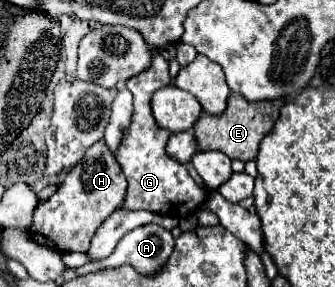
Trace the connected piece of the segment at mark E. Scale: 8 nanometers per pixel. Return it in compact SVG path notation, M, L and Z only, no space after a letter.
M230 94L228 106L222 114L210 116L210 114L202 112L200 118L196 120L196 124L192 126L198 150L220 150L228 158L242 160L242 162L256 160L258 144L272 130L282 104L284 104L284 100L268 100L268 102L260 102L260 104L248 104L242 96Z

